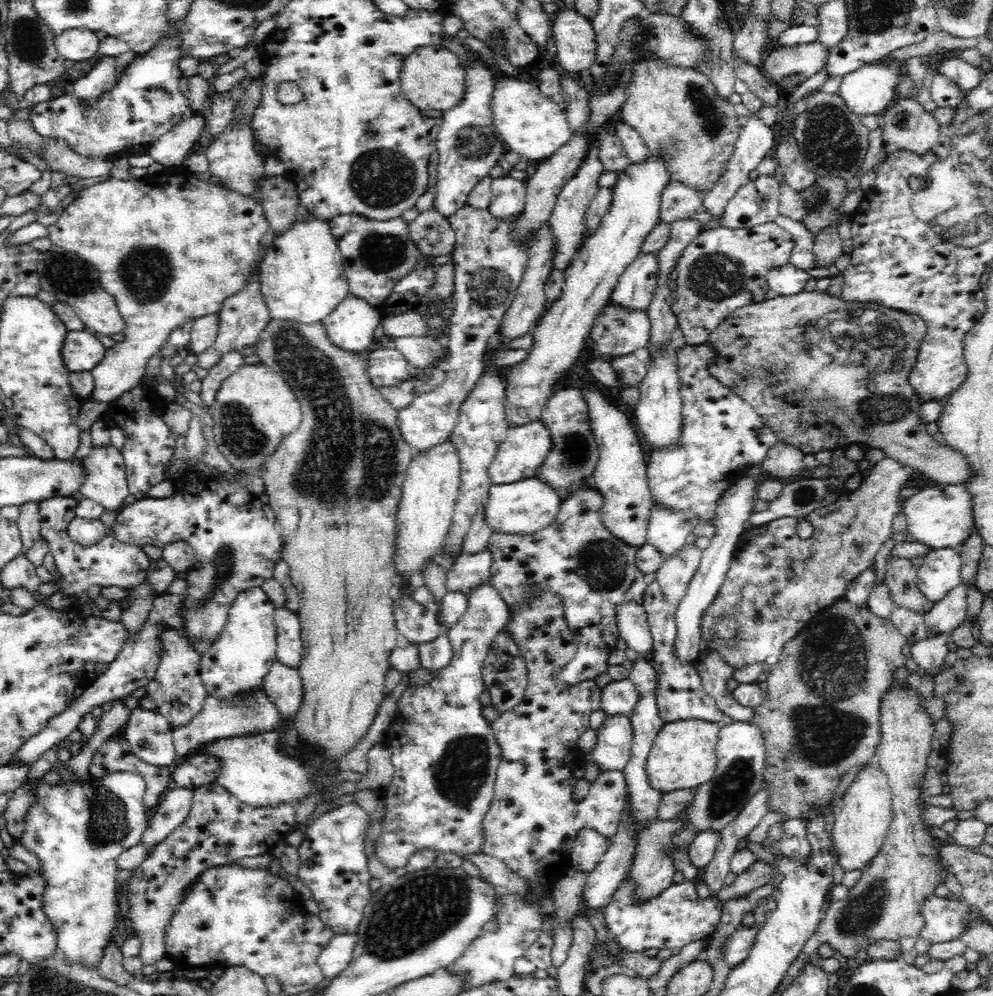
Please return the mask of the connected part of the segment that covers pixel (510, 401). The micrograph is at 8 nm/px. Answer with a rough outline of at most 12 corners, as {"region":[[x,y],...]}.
{"region":[[668,159],[631,163],[561,295],[505,369],[508,426],[539,420],[661,221]]}

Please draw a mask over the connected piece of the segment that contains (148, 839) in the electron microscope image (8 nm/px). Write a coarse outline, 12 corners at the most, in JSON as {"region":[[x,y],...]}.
{"region":[[171,786],[140,843],[152,850],[187,819],[193,789]]}

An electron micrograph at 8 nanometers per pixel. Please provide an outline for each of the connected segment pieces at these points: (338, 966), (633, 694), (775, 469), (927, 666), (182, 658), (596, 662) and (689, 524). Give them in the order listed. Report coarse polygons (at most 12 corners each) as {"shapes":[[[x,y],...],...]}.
{"shapes":[[[335,934],[320,953],[325,977],[353,960],[357,934]],[[628,678],[602,688],[606,716],[631,717],[639,699]],[[777,441],[761,465],[775,479],[806,469],[805,453]],[[952,631],[924,637],[907,650],[934,678],[945,666]],[[178,630],[160,634],[162,658],[144,695],[172,729],[207,698],[201,656]],[[592,485],[534,534],[490,535],[487,582],[510,606],[557,594],[574,686],[608,670],[616,606],[643,602],[637,548]],[[652,502],[646,543],[665,561],[700,521]]]}

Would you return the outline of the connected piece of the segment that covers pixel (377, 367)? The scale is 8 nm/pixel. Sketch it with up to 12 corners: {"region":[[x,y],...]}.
{"region":[[396,348],[366,354],[370,382],[401,386],[410,364]]}

